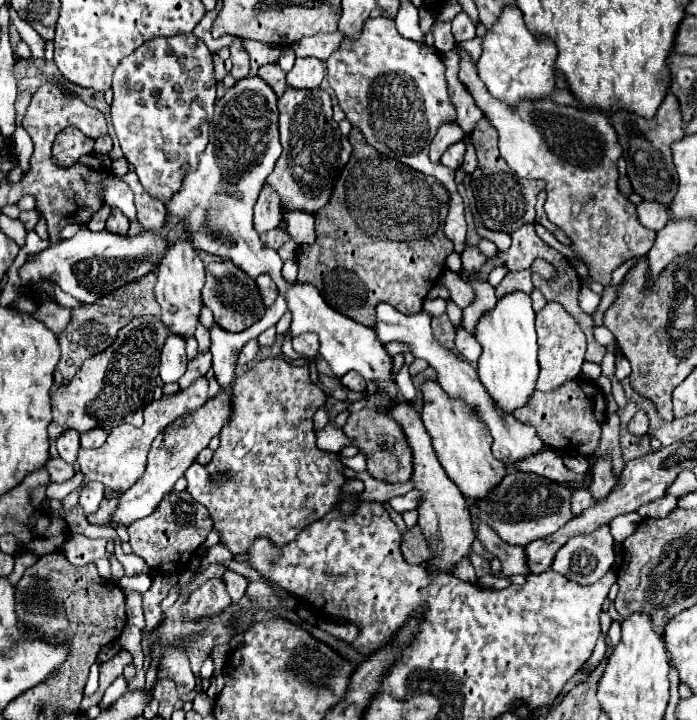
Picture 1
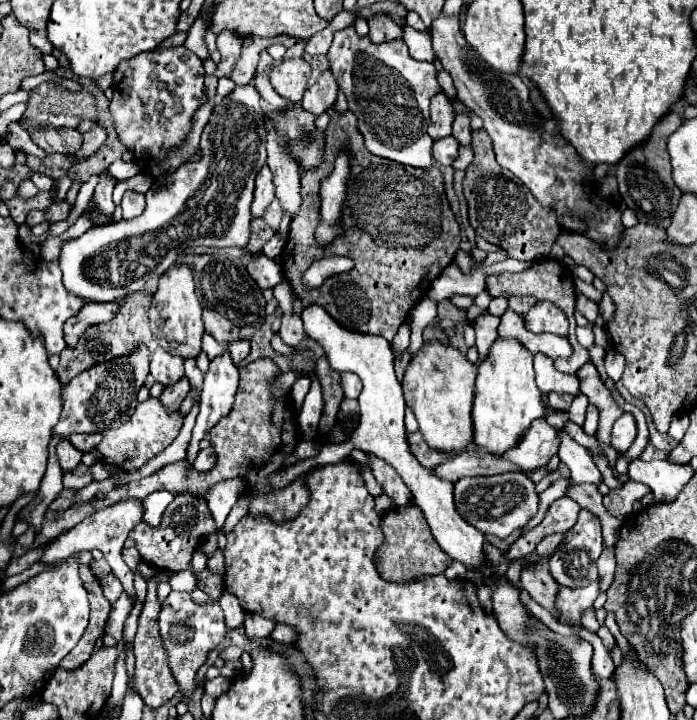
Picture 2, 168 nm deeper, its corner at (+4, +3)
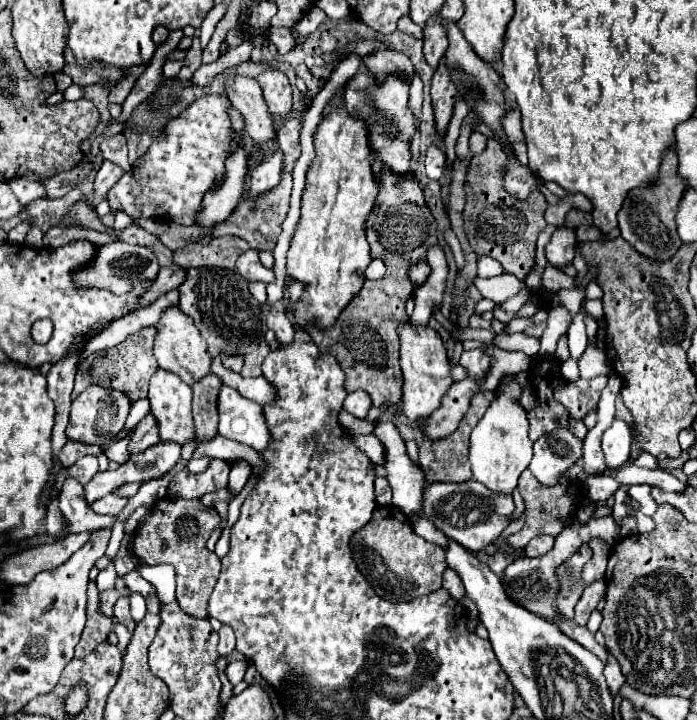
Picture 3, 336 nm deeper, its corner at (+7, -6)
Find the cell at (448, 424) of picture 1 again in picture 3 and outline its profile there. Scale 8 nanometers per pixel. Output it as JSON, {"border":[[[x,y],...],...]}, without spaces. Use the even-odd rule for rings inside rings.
{"border":[[[408,320],[402,326],[398,326],[396,332],[400,336],[400,366],[404,374],[404,388],[402,388],[404,396],[402,396],[400,408],[408,422],[416,422],[432,414],[432,410],[440,406],[442,396],[452,386],[450,362],[448,362],[446,348],[440,334],[430,326],[412,326],[412,322]]]}

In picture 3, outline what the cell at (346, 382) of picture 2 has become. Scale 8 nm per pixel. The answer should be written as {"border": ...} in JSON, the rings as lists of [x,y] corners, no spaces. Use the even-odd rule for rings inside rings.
{"border":[[[356,390],[356,392],[350,392],[344,400],[344,410],[350,412],[352,416],[360,418],[360,420],[366,420],[368,416],[368,410],[372,408],[372,398],[366,390]]]}

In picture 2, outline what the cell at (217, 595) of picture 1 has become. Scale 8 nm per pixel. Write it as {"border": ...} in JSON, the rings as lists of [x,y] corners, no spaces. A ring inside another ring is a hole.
{"border":[[[171,591],[169,597],[163,601],[163,607],[159,613],[159,625],[161,625],[161,637],[165,639],[165,645],[169,651],[169,665],[179,685],[179,693],[191,695],[197,685],[195,673],[205,663],[207,651],[215,649],[227,631],[223,609],[219,607],[219,601],[213,597],[211,597],[211,603],[199,605],[191,599],[191,593]]]}

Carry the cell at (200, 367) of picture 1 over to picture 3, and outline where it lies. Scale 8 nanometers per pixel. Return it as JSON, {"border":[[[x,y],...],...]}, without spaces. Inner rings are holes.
{"border":[[[148,414],[138,426],[136,430],[132,432],[130,436],[130,444],[128,444],[128,452],[130,454],[140,454],[144,452],[146,448],[158,444],[160,438],[158,438],[158,430],[156,430],[156,420],[152,418],[152,414]]]}

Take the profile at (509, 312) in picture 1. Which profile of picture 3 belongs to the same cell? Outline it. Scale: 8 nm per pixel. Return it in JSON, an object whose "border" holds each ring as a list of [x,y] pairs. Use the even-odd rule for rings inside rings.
{"border":[[[516,374],[506,376],[502,384],[498,386],[498,398],[492,402],[484,418],[478,422],[478,426],[472,430],[470,436],[470,462],[472,462],[472,478],[494,494],[510,496],[514,488],[518,486],[520,474],[528,468],[532,460],[532,442],[528,438],[528,418],[526,410],[518,404],[518,396],[524,388],[528,388],[528,374]]]}

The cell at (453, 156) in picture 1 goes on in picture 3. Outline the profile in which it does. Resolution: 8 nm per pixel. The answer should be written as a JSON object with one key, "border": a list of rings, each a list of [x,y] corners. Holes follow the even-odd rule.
{"border":[[[430,146],[426,152],[426,176],[430,180],[440,180],[446,170],[446,156],[438,146]]]}

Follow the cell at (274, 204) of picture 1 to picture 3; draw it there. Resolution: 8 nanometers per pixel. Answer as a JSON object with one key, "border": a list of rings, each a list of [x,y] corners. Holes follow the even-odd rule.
{"border":[[[278,150],[266,162],[262,162],[260,166],[256,166],[256,170],[252,170],[250,192],[248,194],[256,196],[256,194],[262,194],[264,190],[272,190],[272,186],[276,186],[276,182],[280,182],[282,162],[284,162],[284,154]]]}

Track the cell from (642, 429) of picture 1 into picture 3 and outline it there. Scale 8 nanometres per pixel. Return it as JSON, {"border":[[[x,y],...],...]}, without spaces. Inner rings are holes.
{"border":[[[614,420],[612,426],[602,436],[602,450],[606,454],[606,464],[610,468],[618,468],[628,460],[630,454],[630,426],[624,420]]]}

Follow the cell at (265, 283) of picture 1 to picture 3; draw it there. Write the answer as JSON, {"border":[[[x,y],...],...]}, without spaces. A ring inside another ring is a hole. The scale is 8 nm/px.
{"border":[[[250,248],[246,252],[242,252],[236,260],[236,270],[240,272],[242,278],[246,280],[262,280],[266,284],[270,284],[274,280],[274,272],[266,270],[262,264],[260,264],[260,258],[258,258],[258,250]]]}

